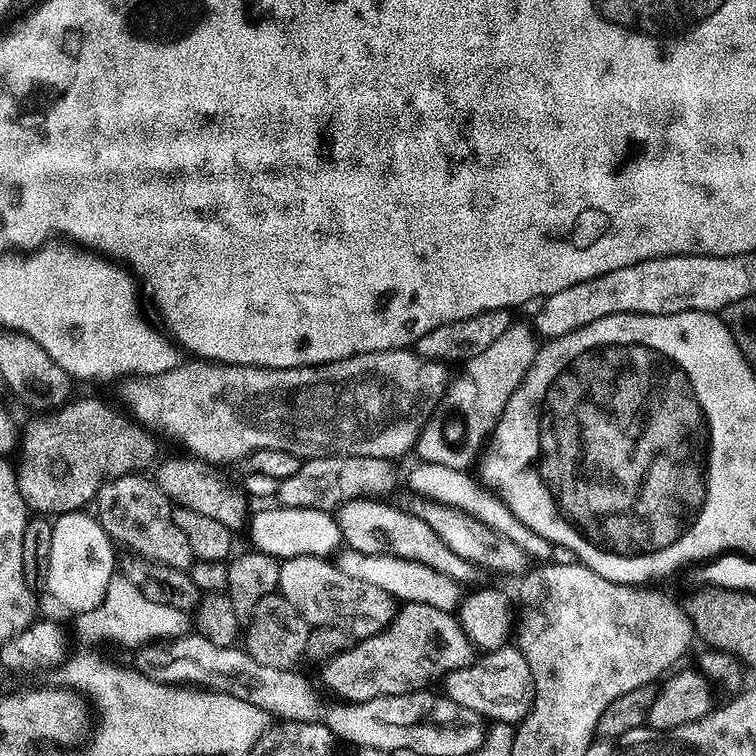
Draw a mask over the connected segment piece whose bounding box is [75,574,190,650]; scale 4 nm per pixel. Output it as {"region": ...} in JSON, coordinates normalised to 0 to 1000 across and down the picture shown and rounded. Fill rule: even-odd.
{"region":[[[157,759],[149,761],[146,775],[140,775],[140,791],[135,791],[132,800],[118,810],[104,811],[99,820],[101,836],[108,845],[122,852],[144,847],[173,860],[202,849],[231,847],[251,831],[250,816],[241,807],[230,807],[230,802],[220,802],[214,796],[198,796],[187,778]]]}

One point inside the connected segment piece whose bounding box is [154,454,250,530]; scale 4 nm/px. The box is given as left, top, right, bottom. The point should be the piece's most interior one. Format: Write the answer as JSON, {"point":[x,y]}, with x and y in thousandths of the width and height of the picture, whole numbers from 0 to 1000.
{"point":[251,639]}

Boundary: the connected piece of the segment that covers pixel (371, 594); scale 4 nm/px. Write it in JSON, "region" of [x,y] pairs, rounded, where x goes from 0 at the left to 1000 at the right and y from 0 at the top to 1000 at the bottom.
{"region":[[[397,735],[377,739],[370,747],[370,775],[368,783],[369,787],[378,791],[378,796],[384,796],[384,802],[389,802],[389,807],[394,807],[394,812],[407,824],[407,827],[419,831],[446,831],[447,833],[459,836],[460,840],[467,844],[480,844],[483,841],[500,839],[520,820],[520,817],[522,817],[526,808],[525,795],[520,794],[516,786],[511,786],[511,780],[500,780],[500,775],[488,775],[484,770],[478,770],[470,765],[462,765],[459,759],[452,759],[452,754],[444,751],[443,745],[440,745],[438,739],[426,735]]]}

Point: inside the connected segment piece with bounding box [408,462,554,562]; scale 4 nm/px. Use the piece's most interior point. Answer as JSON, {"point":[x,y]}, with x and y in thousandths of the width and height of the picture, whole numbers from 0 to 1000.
{"point":[603,644]}

